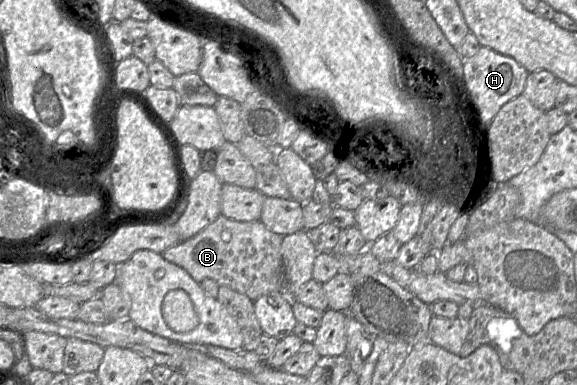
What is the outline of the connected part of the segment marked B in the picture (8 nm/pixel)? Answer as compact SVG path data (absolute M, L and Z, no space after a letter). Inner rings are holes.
M220 215L193 237L166 249L162 256L185 269L198 283L210 278L255 301L271 292L285 292L282 241L282 235L267 229L260 220L241 222Z

